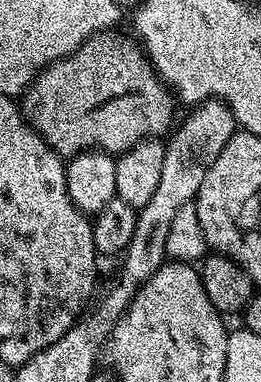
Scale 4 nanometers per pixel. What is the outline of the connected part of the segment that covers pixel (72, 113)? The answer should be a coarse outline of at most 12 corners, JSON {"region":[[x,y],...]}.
{"region":[[116,30],[36,73],[22,115],[60,157],[128,152],[173,93]]}

